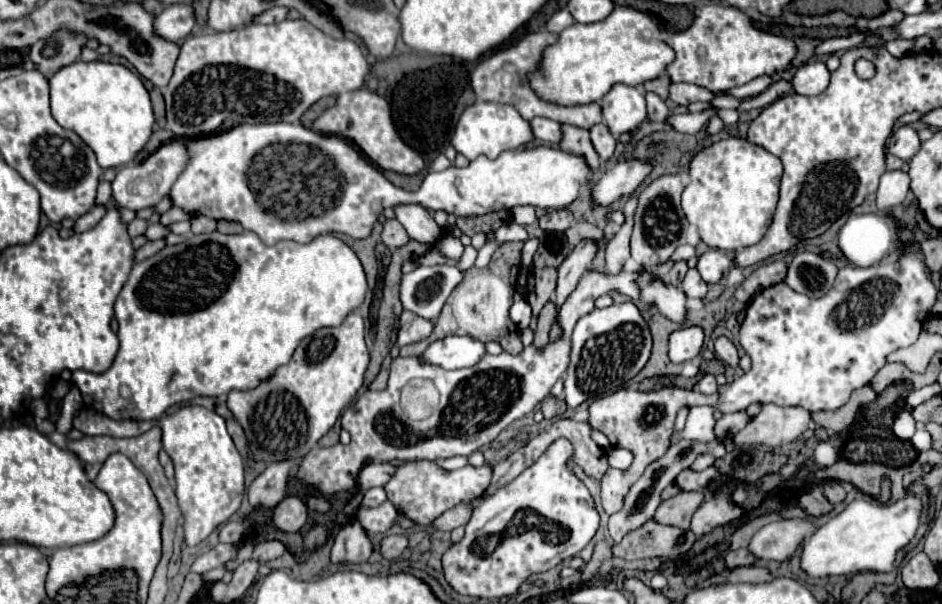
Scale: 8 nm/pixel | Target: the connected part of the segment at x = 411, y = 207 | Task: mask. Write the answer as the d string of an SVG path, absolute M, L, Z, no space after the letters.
M397 204L393 206L393 212L413 240L435 244L441 236L441 226L437 226L433 214L427 208L419 204Z

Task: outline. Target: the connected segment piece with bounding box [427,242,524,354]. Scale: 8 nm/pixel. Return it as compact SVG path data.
M505 242L497 248L495 256L491 258L487 267L471 268L465 272L461 284L452 291L443 306L439 322L433 334L427 338L427 344L439 340L437 336L445 338L449 334L461 334L461 336L477 338L483 343L497 340L503 346L503 350L509 354L519 354L523 350L523 344L519 340L519 328L509 318L509 309L516 292L517 275L521 268L523 245L524 242Z

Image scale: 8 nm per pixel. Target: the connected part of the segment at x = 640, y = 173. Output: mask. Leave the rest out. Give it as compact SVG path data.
M641 160L617 162L613 168L603 172L603 176L595 178L595 184L591 188L591 204L611 206L621 196L631 196L649 172L651 166Z

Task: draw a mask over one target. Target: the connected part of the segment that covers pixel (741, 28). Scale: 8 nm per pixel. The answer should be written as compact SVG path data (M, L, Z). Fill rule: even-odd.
M713 2L697 6L691 28L687 28L687 32L665 34L665 42L677 52L675 62L667 68L671 82L697 84L711 92L731 90L751 82L757 76L779 72L787 68L797 54L791 38L761 32L753 28L751 18L745 12Z

